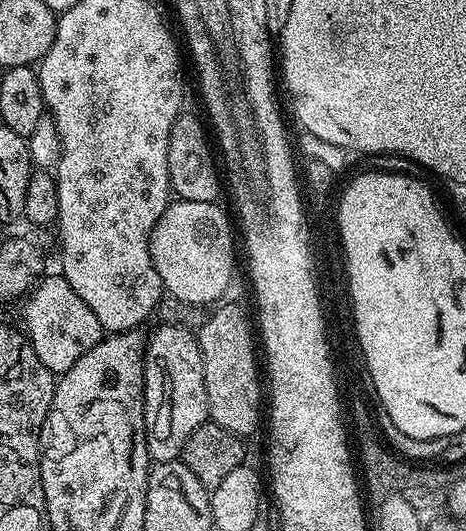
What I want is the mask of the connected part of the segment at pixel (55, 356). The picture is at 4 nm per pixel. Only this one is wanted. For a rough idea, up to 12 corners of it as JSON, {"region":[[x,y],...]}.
{"region":[[58,274],[25,297],[20,324],[49,372],[104,333]]}

